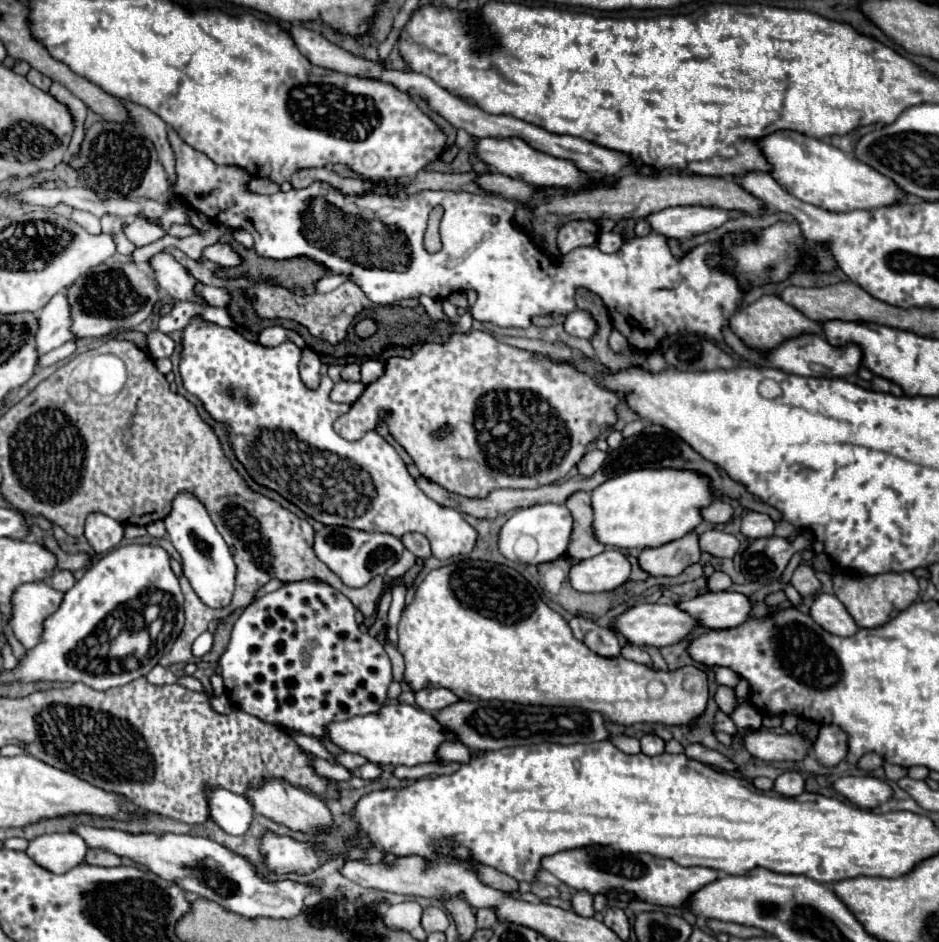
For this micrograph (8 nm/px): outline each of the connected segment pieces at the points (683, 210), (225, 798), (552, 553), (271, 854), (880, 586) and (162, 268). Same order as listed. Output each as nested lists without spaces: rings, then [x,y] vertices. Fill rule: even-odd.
[[[679,206],[679,208],[665,208],[663,212],[653,212],[645,220],[653,232],[659,232],[665,238],[687,240],[697,234],[711,232],[719,228],[727,218],[739,214],[741,212],[727,212],[719,208]]]
[[[217,788],[209,792],[209,810],[211,820],[231,836],[243,836],[251,828],[253,808],[245,796]]]
[[[537,504],[531,508],[515,510],[513,516],[503,524],[499,534],[499,550],[505,558],[521,564],[543,564],[553,562],[567,552],[567,544],[571,542],[571,512],[567,512],[567,506],[559,504]]]
[[[271,832],[263,836],[261,850],[267,858],[267,866],[277,874],[285,874],[285,872],[309,874],[325,858],[323,854],[313,852],[309,844],[299,844],[287,836],[277,836]]]
[[[885,572],[877,576],[833,576],[835,582],[835,596],[845,604],[849,614],[855,618],[859,628],[877,628],[893,620],[899,612],[907,610],[917,594],[919,584],[911,572]]]
[[[159,252],[149,258],[149,266],[153,270],[153,276],[163,292],[167,292],[175,300],[193,300],[193,302],[203,302],[193,294],[193,288],[197,280],[185,272],[185,268],[169,254],[169,252]]]

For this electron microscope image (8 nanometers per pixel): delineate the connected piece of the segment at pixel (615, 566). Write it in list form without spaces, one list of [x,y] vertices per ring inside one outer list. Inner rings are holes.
[[[605,550],[599,556],[573,564],[569,582],[579,592],[605,592],[621,586],[631,572],[629,560],[619,550]]]

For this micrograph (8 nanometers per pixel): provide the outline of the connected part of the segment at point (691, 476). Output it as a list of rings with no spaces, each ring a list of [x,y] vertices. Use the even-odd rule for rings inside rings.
[[[641,468],[625,472],[603,482],[591,492],[595,510],[595,538],[605,546],[623,550],[659,548],[671,540],[679,540],[693,532],[703,516],[699,512],[715,500],[711,492],[711,480],[699,476],[699,472],[683,472],[679,468]]]

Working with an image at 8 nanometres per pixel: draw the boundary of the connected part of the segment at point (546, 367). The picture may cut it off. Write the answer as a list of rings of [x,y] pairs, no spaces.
[[[467,332],[467,334],[451,334],[447,342],[427,342],[421,346],[421,350],[417,350],[411,358],[389,358],[385,364],[385,372],[381,378],[377,378],[375,382],[367,384],[365,392],[357,398],[357,402],[351,404],[351,410],[347,414],[343,414],[335,424],[335,432],[347,440],[359,440],[367,430],[371,430],[371,424],[375,426],[379,420],[379,412],[385,412],[385,424],[391,432],[391,436],[405,448],[405,452],[411,456],[411,460],[415,462],[415,466],[419,468],[419,472],[443,486],[445,490],[465,496],[465,498],[483,498],[489,496],[495,488],[541,488],[547,484],[553,484],[561,478],[567,476],[567,472],[585,456],[587,448],[591,442],[595,442],[605,430],[613,430],[613,426],[617,424],[617,406],[619,406],[619,396],[603,386],[599,386],[589,374],[579,372],[575,366],[567,364],[567,362],[555,362],[549,360],[547,356],[539,354],[539,352],[527,352],[521,348],[513,348],[507,344],[497,342],[491,334],[487,332]]]

